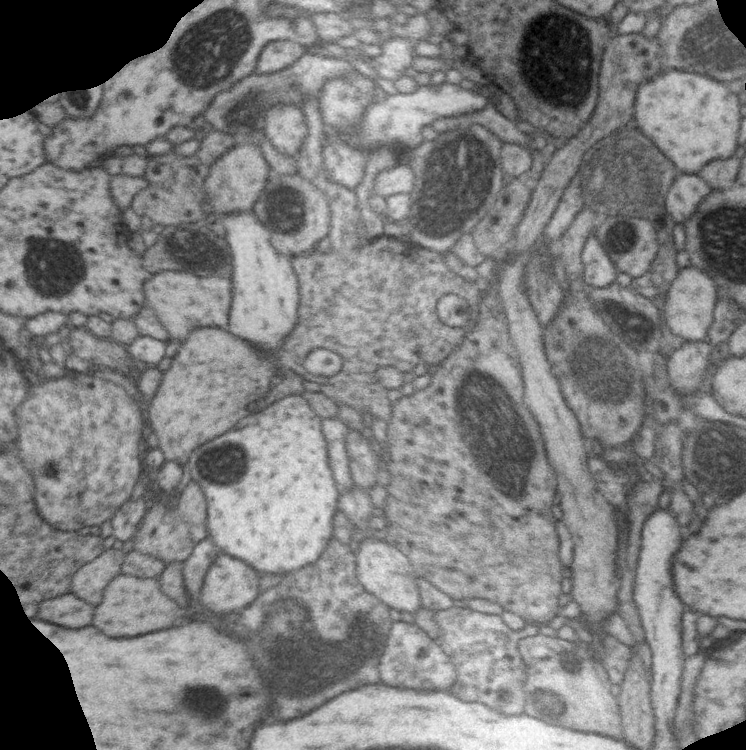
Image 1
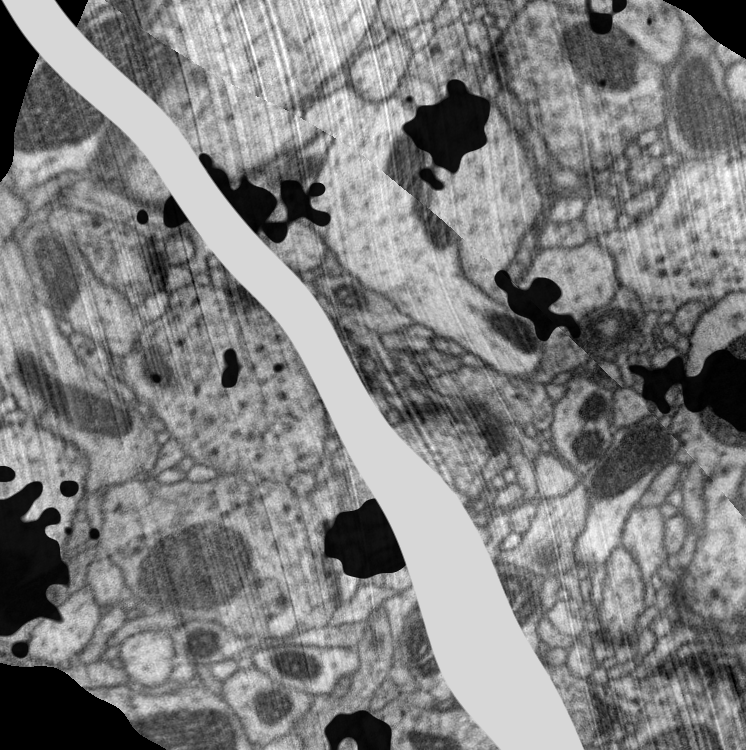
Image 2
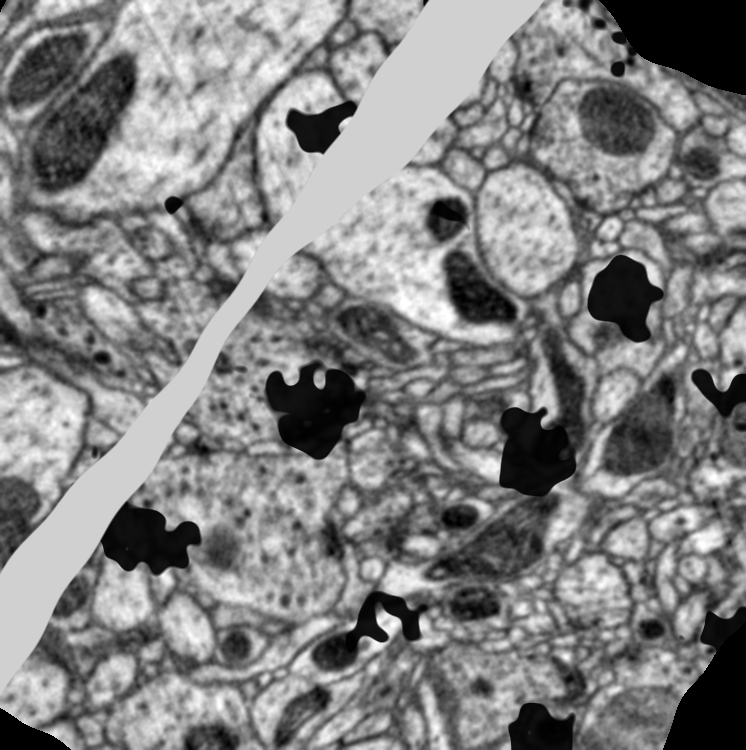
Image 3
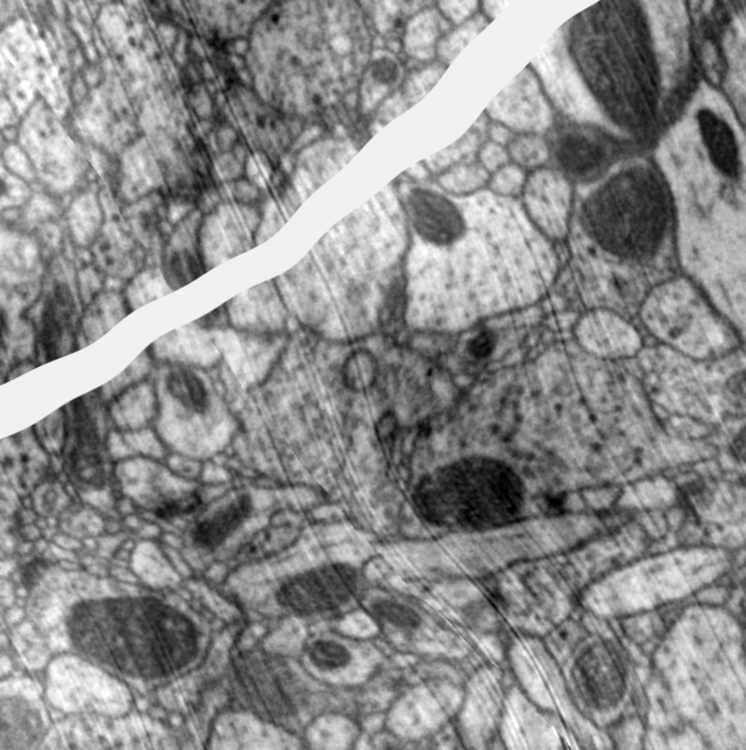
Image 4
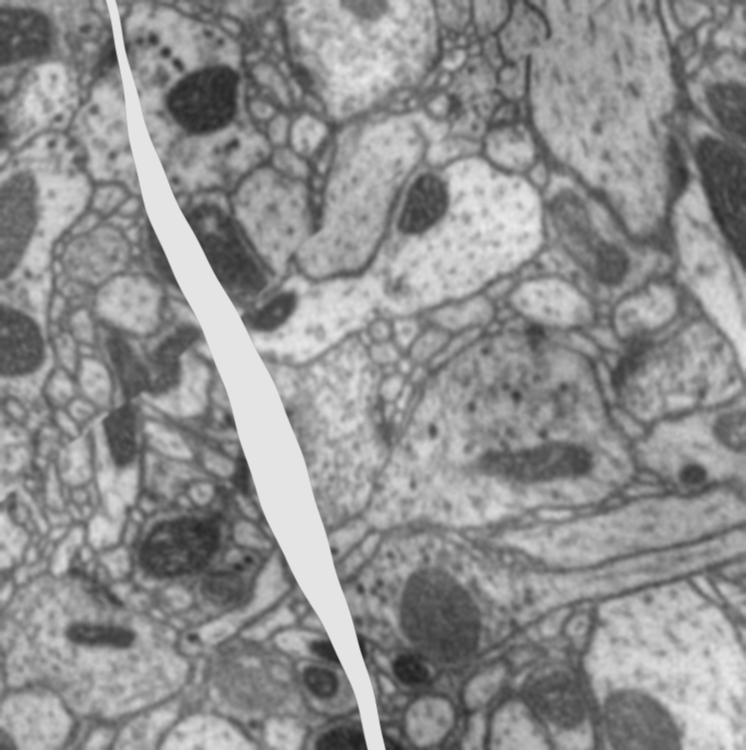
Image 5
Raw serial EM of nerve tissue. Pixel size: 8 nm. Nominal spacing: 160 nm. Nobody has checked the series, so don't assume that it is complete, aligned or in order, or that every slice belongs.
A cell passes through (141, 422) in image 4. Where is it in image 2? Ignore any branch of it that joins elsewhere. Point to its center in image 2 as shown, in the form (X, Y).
(642, 535)

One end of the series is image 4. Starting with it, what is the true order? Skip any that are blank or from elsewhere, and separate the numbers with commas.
4, 1, 5, 2, 3

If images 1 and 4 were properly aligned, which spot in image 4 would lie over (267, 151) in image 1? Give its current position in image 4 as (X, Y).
(124, 381)

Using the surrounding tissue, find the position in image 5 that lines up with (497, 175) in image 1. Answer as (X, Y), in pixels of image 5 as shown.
(206, 574)

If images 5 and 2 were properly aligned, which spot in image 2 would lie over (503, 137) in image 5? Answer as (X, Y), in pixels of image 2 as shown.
(380, 69)

